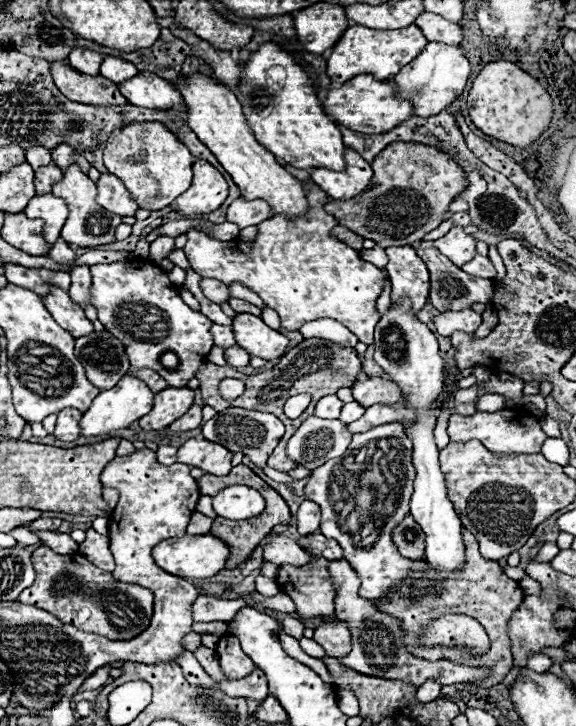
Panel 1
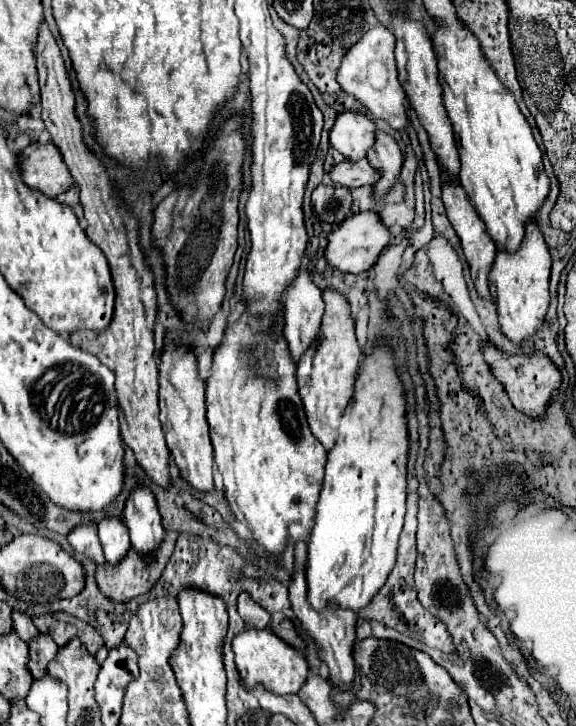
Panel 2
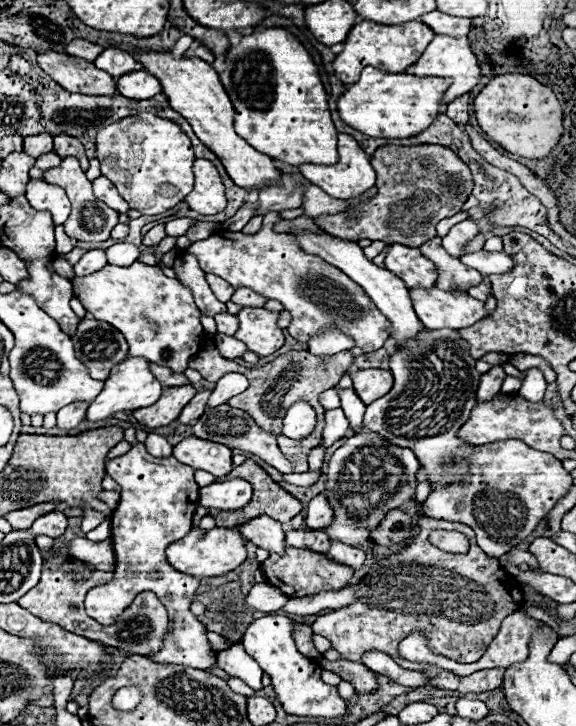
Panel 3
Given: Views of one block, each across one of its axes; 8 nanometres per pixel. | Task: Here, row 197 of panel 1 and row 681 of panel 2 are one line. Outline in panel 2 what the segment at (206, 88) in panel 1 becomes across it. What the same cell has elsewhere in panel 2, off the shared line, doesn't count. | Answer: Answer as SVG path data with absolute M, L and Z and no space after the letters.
M268 628L240 632L232 640L232 650L234 650L236 668L246 688L264 686L266 690L272 690L272 694L276 696L286 696L286 694L296 694L308 678L308 664L304 656L294 648L290 648L284 640L274 636Z

